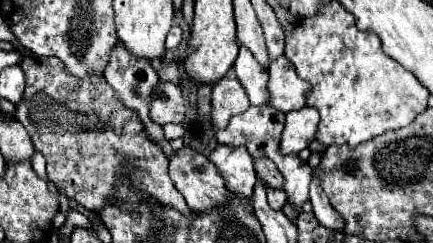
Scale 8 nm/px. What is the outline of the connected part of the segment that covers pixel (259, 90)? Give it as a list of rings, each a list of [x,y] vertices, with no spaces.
[[[239,46],[239,56],[235,60],[233,72],[239,78],[239,82],[243,84],[243,88],[245,88],[245,92],[247,92],[253,106],[267,104],[267,80],[269,80],[269,74],[267,74],[267,70],[263,66],[255,64],[253,54],[245,46]]]

